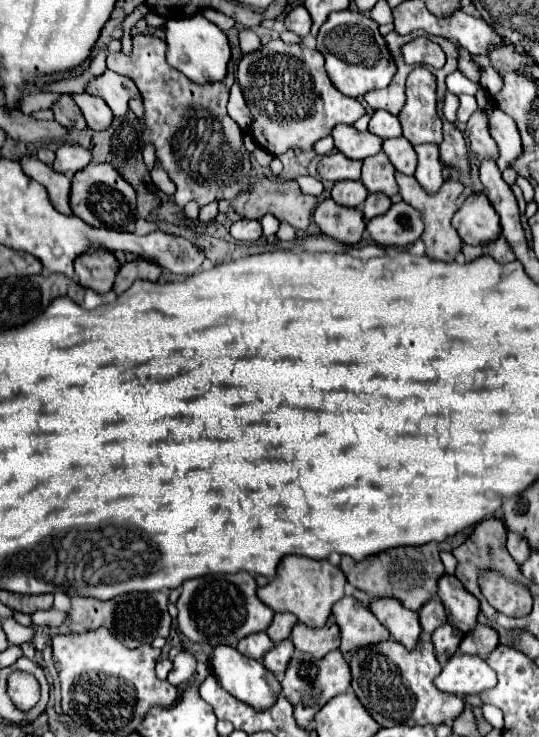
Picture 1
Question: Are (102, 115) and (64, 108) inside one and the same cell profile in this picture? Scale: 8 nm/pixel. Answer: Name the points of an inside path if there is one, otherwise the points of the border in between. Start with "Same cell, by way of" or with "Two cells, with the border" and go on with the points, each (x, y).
Two cells, with the border (71, 95), (76, 106), (82, 111), (87, 127)

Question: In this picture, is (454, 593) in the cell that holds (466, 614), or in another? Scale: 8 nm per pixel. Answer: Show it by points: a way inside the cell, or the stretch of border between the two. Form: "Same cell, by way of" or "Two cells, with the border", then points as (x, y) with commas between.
Same cell, by way of (468, 603)

